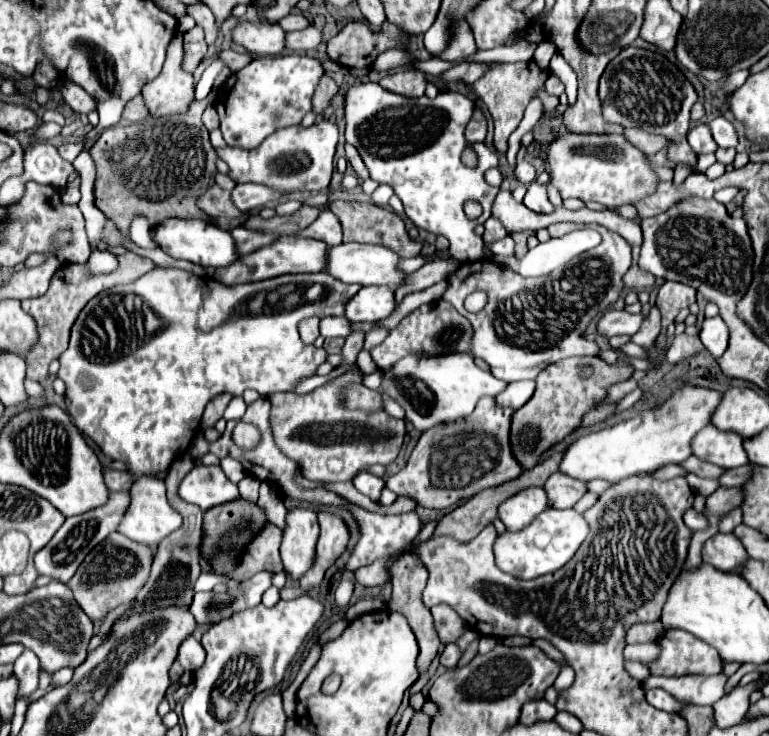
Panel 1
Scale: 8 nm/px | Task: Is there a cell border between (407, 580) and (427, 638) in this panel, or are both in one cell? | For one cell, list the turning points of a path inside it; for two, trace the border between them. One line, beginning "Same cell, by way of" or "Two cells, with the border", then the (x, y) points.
Same cell, by way of (412, 611)

